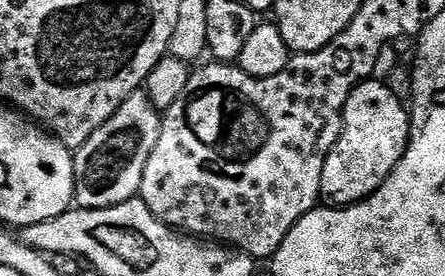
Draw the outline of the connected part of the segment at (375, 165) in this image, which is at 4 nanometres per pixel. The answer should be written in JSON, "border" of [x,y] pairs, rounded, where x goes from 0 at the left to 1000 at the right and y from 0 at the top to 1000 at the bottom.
{"border":[[[831,283],[802,304],[780,355],[762,500],[726,587],[721,725],[753,754],[782,754],[852,688],[919,540],[921,460],[921,395],[881,337],[872,301]]]}

